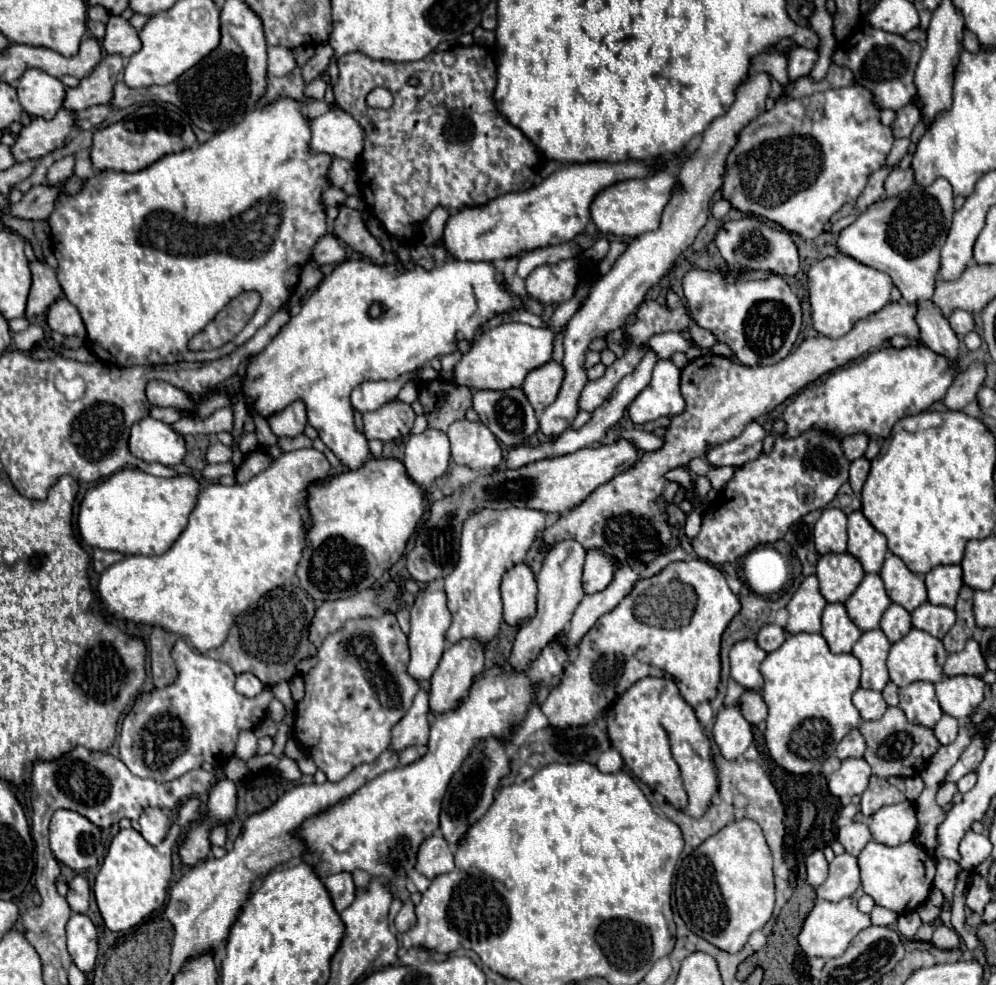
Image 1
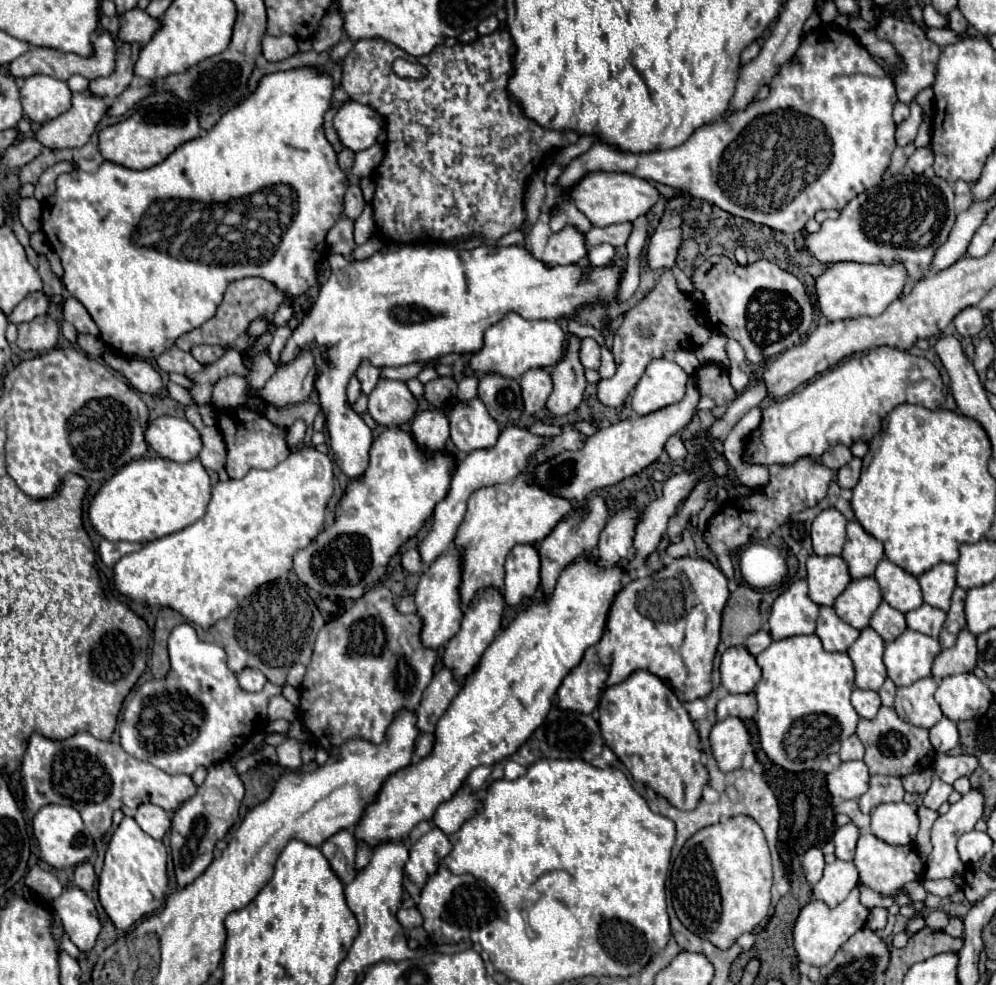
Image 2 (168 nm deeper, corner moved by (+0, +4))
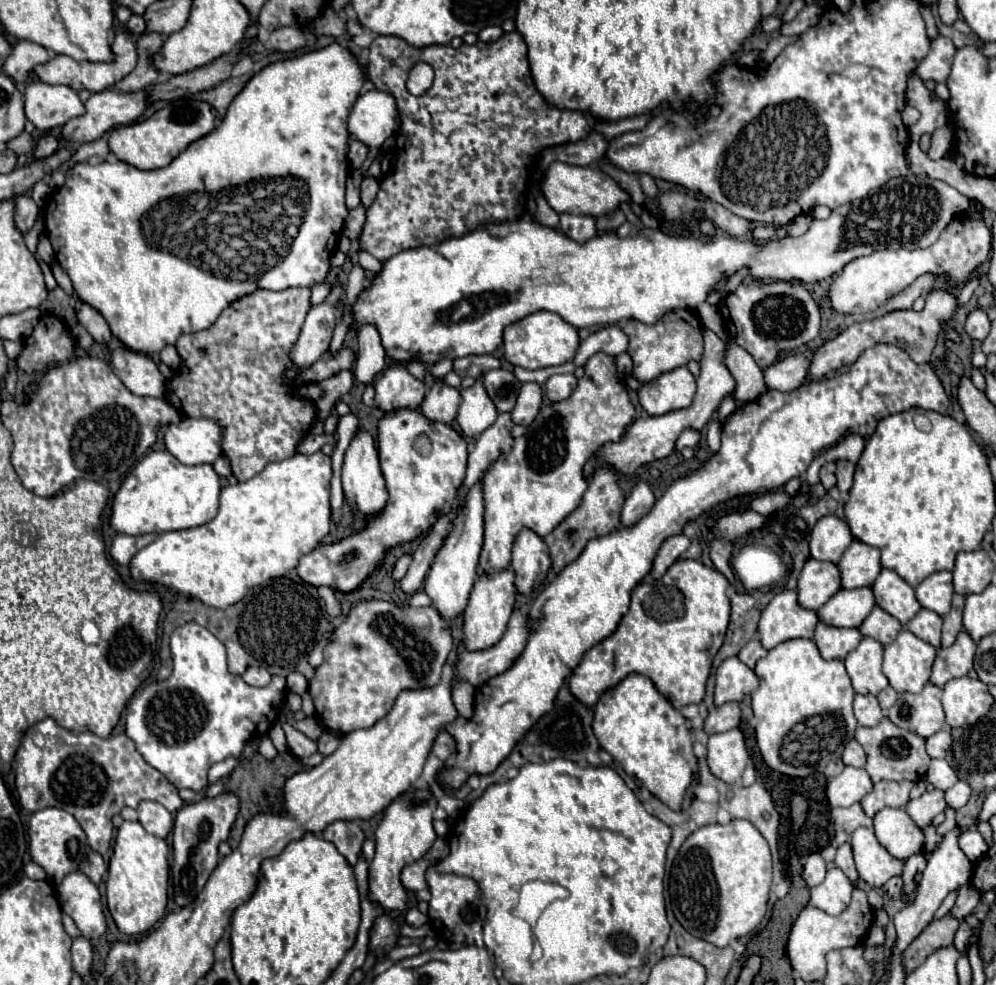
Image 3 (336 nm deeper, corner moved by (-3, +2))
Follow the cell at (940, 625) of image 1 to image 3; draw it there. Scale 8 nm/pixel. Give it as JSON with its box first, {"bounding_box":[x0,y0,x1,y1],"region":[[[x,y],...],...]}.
{"bounding_box":[907,608,943,646],"region":[[[921,608],[921,612],[907,622],[907,630],[911,630],[921,640],[925,640],[933,646],[939,646],[939,642],[941,642],[941,624],[943,624],[943,620],[941,620],[939,614],[935,614],[933,610]]]}

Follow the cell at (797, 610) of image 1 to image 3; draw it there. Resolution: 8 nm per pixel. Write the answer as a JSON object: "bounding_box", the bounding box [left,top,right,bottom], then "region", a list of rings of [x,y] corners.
{"bounding_box":[761,590,817,650],"region":[[[783,590],[767,604],[761,614],[761,644],[771,650],[785,640],[813,638],[817,622],[817,612],[799,606],[795,590]]]}

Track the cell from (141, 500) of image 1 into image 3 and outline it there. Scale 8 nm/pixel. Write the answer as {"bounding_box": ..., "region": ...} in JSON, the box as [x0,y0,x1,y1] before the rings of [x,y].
{"bounding_box":[109,450,219,536],"region":[[[167,450],[149,452],[123,480],[113,496],[109,526],[117,534],[141,536],[207,524],[219,508],[219,476],[211,464],[185,466]]]}

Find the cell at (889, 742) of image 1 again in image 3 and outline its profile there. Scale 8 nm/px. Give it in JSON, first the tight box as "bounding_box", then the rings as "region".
{"bounding_box":[855,716,931,782],"region":[[[887,716],[877,726],[871,726],[871,728],[859,726],[855,732],[855,738],[867,754],[865,770],[873,782],[879,782],[879,780],[919,782],[923,780],[927,766],[931,762],[929,754],[925,752],[925,738],[919,738],[917,734],[911,734],[909,730],[899,730],[899,726],[895,726]]]}

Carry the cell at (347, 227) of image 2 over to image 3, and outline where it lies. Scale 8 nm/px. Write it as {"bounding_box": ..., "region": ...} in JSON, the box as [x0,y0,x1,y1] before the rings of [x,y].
{"bounding_box":[343,206,365,242],"region":[[[357,206],[349,212],[349,216],[345,218],[345,224],[343,224],[343,234],[353,242],[359,238],[361,230],[363,230],[363,224],[365,224],[365,208],[363,206]]]}

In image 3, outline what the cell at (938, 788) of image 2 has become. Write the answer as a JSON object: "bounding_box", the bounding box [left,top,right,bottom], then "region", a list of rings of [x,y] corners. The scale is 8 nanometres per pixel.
{"bounding_box":[905,790,947,828],"region":[[[943,790],[925,792],[921,798],[911,800],[911,802],[905,806],[907,814],[913,818],[913,822],[915,822],[919,828],[931,824],[931,820],[933,820],[939,812],[945,810],[947,802],[945,802],[943,794],[945,794]]]}

